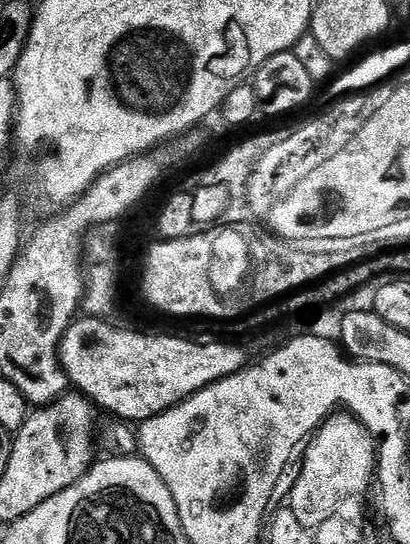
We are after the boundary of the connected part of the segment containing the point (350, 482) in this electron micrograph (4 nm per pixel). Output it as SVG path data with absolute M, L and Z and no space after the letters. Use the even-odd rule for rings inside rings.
M334 404L329 408L329 416L321 422L319 434L299 448L299 452L289 454L283 472L285 476L277 482L277 490L273 494L283 494L283 498L267 498L268 508L277 508L277 512L263 512L263 519L277 522L279 514L289 512L295 522L318 524L320 522L347 524L349 512L353 512L353 496L333 496L333 492L365 492L365 484L369 484L369 468L373 468L373 451L378 447L369 429L356 420L349 412L351 408ZM313 492L321 492L321 496L313 496ZM277 502L277 506L270 506Z

